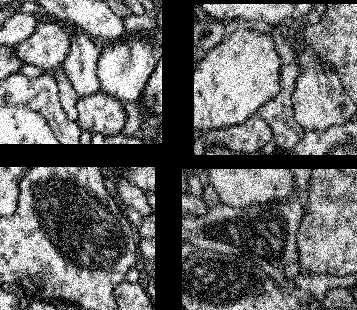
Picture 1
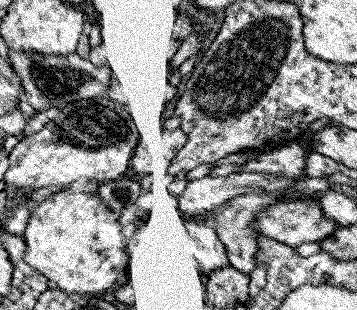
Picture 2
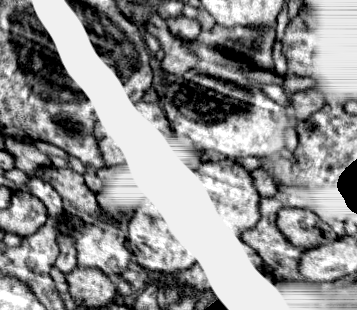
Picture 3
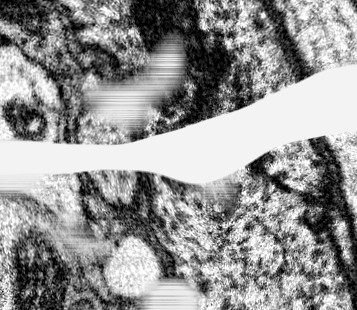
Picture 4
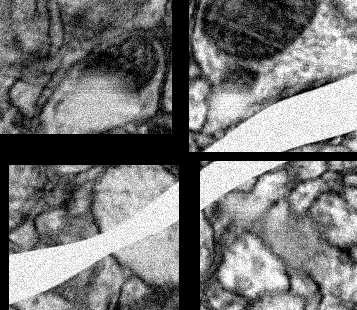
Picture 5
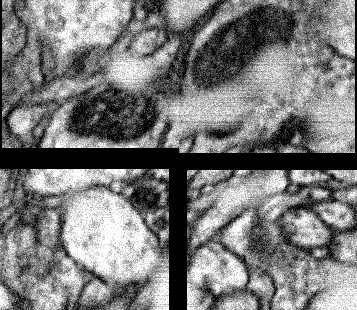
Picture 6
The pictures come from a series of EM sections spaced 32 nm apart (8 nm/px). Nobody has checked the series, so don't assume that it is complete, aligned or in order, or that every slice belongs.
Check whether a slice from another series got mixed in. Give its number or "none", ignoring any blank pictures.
4

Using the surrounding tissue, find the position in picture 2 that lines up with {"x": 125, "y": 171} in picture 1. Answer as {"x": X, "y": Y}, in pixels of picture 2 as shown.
{"x": 203, "y": 16}

